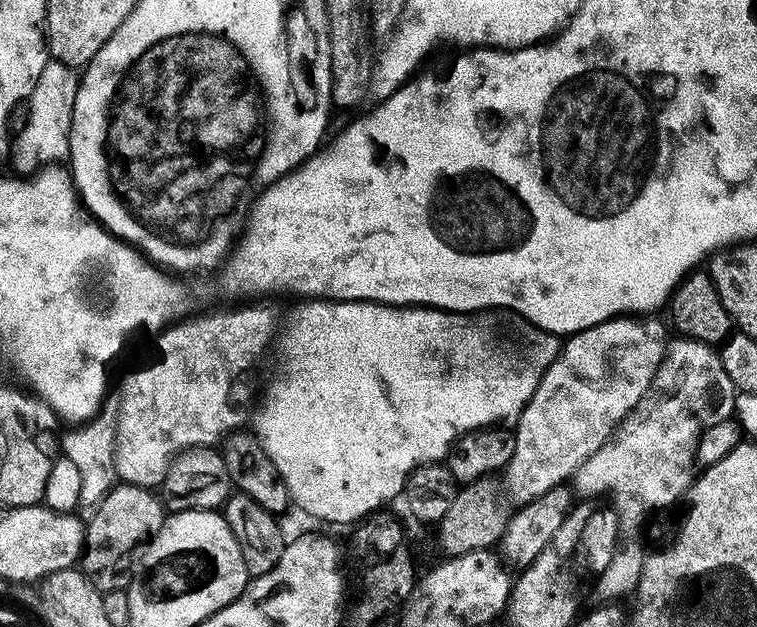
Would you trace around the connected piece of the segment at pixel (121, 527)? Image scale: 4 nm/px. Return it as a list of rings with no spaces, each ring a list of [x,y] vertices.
[[[121,483],[112,488],[91,514],[92,521],[87,521],[84,533],[83,574],[101,594],[123,593],[132,582],[138,553],[162,530],[166,509],[153,489]]]

